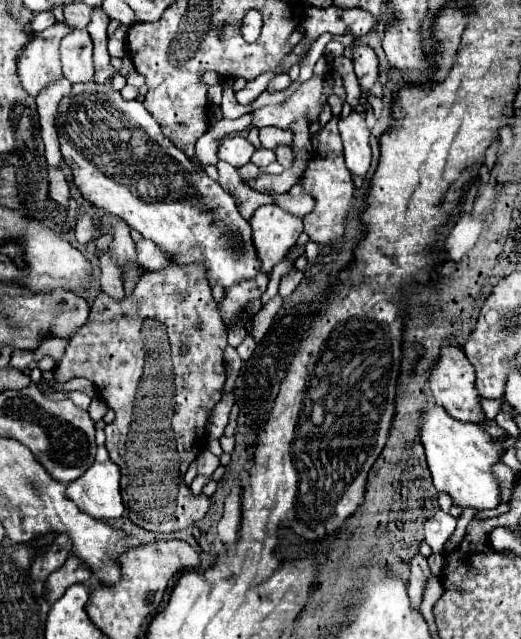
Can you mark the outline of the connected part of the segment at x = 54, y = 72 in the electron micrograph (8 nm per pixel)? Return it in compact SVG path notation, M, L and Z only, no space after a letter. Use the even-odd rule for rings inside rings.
M54 23L42 33L36 33L34 41L22 51L18 59L18 77L30 95L38 95L50 81L62 75L58 47L62 37L70 31L66 23Z

